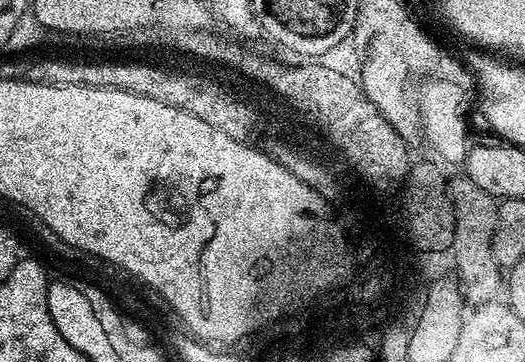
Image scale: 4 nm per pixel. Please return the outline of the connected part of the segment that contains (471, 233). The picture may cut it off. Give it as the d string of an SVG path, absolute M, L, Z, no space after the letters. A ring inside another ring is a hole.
M459 178L449 181L448 195L454 205L454 264L458 267L456 280L461 285L465 303L470 306L489 304L499 295L504 284L504 276L492 254L494 220L498 217L495 197L489 196L480 186L470 180Z

